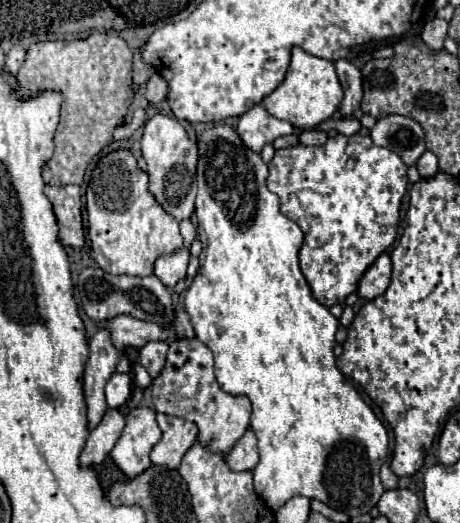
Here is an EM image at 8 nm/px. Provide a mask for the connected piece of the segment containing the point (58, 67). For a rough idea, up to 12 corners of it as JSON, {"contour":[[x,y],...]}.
{"contour":[[30,46],[20,96],[64,96],[50,186],[82,184],[132,102],[132,50]]}

